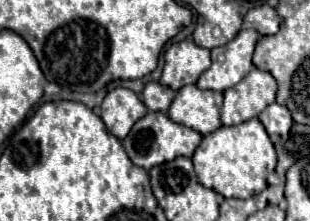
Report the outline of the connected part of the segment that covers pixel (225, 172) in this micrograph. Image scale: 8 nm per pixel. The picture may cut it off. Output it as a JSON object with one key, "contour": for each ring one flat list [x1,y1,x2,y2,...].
{"contour":[[249,119,247,123,235,127,219,127,217,131,203,137,193,155,199,183,221,193,227,199,249,199,261,193,267,187,267,175,275,169,275,161,275,147,267,131,263,131,259,119]]}

